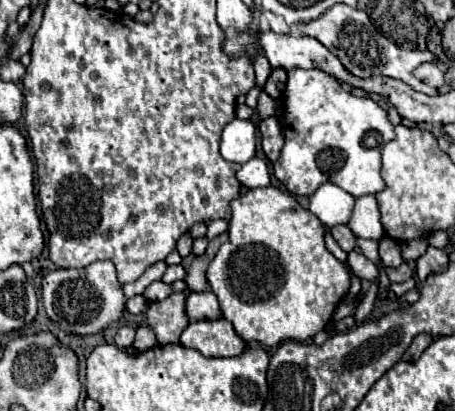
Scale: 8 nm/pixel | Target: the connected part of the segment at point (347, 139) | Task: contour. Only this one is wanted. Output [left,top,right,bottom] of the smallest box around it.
[274,69,394,197]

